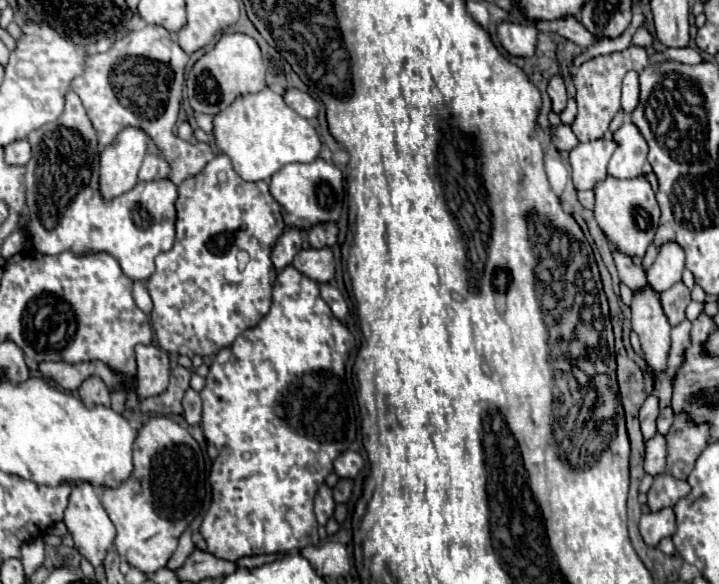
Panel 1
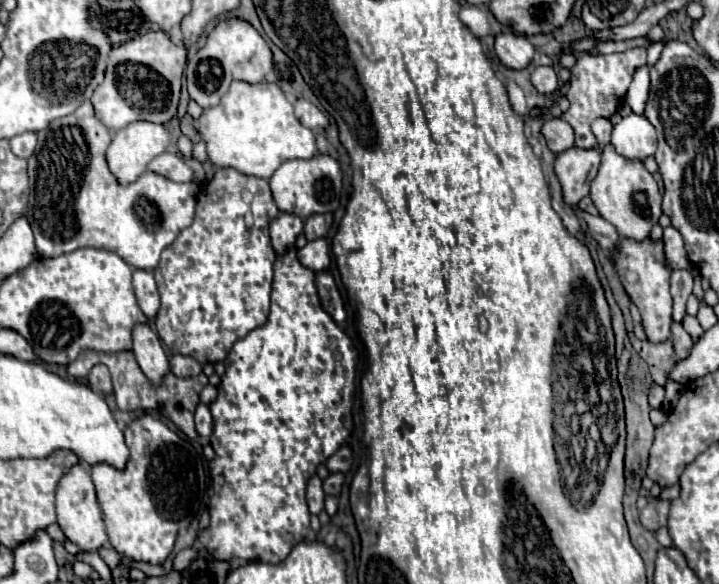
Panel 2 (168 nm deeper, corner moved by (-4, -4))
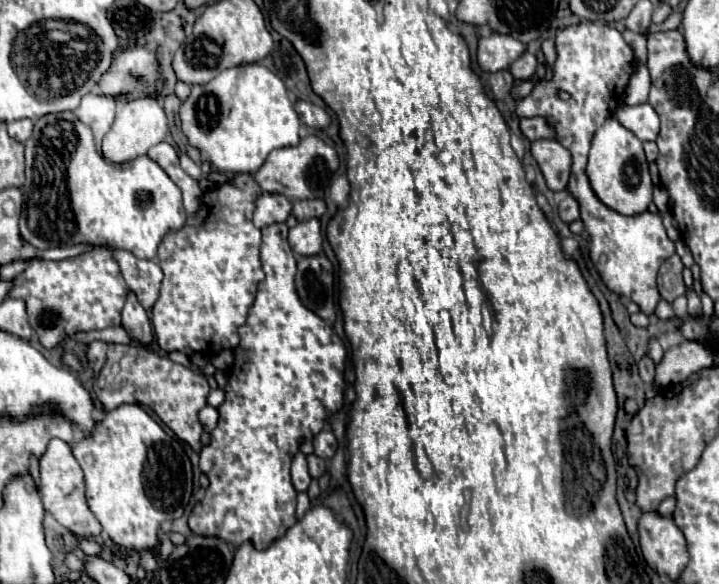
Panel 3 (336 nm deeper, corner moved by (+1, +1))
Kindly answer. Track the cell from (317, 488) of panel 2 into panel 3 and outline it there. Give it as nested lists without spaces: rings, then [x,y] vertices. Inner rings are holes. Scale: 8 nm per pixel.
[[[297,453],[291,465],[291,479],[297,491],[305,493],[309,483],[311,483],[311,475],[309,475],[309,467],[307,467],[307,457],[303,453]]]

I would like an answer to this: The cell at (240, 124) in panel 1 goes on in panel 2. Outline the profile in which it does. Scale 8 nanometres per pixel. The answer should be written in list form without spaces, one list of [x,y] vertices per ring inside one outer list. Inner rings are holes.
[[[234,80],[224,100],[212,108],[204,108],[196,130],[206,142],[208,158],[218,168],[234,168],[248,176],[270,178],[276,168],[294,158],[312,158],[316,154],[316,140],[312,130],[304,128],[294,116],[292,104],[286,100],[282,88],[272,82],[248,84]]]

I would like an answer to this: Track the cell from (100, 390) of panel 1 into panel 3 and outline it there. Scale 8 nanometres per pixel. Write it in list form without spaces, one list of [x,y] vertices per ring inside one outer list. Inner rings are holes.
[[[93,341],[93,343],[89,345],[87,363],[89,363],[89,367],[93,369],[95,375],[99,375],[99,371],[101,371],[103,365],[105,365],[105,353],[107,353],[107,343],[103,343],[103,341]]]

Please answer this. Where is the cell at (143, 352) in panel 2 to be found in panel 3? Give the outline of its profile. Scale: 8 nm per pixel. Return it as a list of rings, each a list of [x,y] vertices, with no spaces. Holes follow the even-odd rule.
[[[129,293],[127,303],[123,307],[123,329],[141,347],[149,347],[155,341],[147,311],[139,305],[139,301],[137,301],[137,297],[133,293]]]

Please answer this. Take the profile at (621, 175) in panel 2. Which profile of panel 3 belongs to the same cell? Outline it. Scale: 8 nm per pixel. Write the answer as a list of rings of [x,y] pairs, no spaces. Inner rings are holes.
[[[609,117],[593,137],[587,163],[587,177],[599,201],[621,215],[641,215],[653,203],[653,183],[647,169],[643,145],[639,139],[635,139],[631,131],[621,127],[613,117]]]

